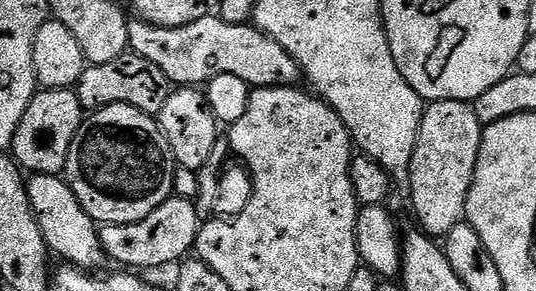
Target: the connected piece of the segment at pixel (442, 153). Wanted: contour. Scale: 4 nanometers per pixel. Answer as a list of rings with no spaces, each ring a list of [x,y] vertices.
[[[434,100],[426,107],[415,154],[409,167],[409,196],[413,199],[416,223],[426,236],[443,238],[465,220],[467,194],[475,178],[483,125],[475,118],[472,103],[463,100]]]

